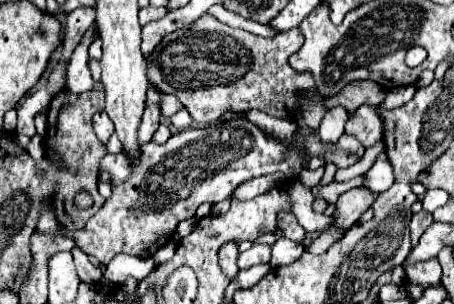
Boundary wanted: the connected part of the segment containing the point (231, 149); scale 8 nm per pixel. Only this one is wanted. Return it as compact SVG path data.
M231 116L217 126L177 132L163 146L147 142L141 146L141 158L137 158L137 162L129 162L125 152L107 152L101 158L101 170L107 170L113 176L113 196L87 220L85 228L67 232L59 226L59 234L75 240L85 254L95 256L101 264L107 264L119 252L149 258L169 242L181 220L193 218L197 208L205 202L217 204L229 198L241 182L273 172L295 178L301 170L301 156L291 154L293 148L301 150L305 158L317 156L323 158L325 164L331 162L337 168L355 164L365 152L357 138L349 134L343 134L333 144L325 144L317 132L305 138L305 134L297 134L295 130L293 138L283 144L247 118Z

